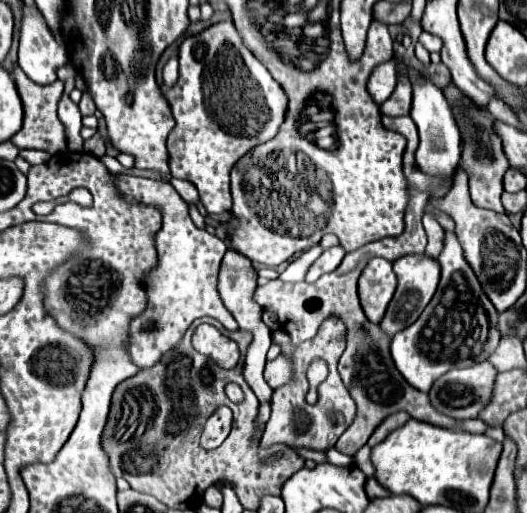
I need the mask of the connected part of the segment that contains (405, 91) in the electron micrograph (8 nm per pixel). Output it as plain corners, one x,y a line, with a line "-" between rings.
401,67
399,73
401,73
401,77
399,77
399,83
397,83
393,95
381,105
381,113
389,115
389,117
409,115
411,103
413,103
413,89
411,89
409,79
405,77
405,69

